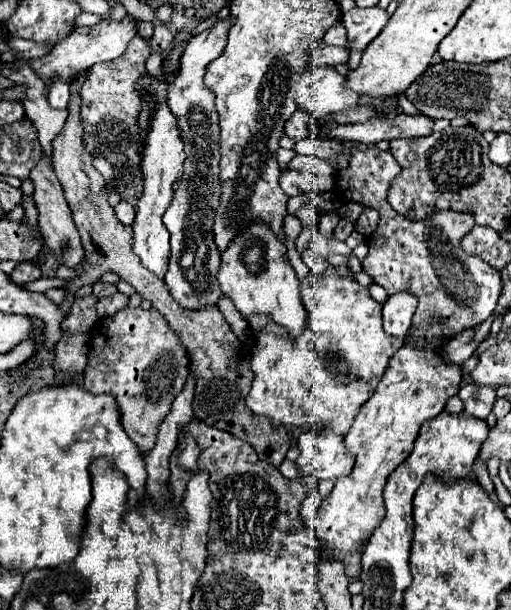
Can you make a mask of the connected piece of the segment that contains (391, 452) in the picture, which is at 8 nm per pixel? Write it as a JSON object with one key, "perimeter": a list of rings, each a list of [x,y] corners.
{"perimeter":[[[404,344],[392,356],[376,394],[372,394],[360,408],[350,432],[344,436],[344,446],[356,460],[352,474],[338,478],[330,496],[320,504],[318,514],[306,520],[306,526],[318,536],[324,554],[342,560],[346,554],[352,554],[354,548],[366,546],[368,538],[384,518],[382,490],[388,476],[410,456],[420,426],[440,416],[446,402],[458,394],[460,382],[460,366],[444,362],[434,346],[418,350]]]}

